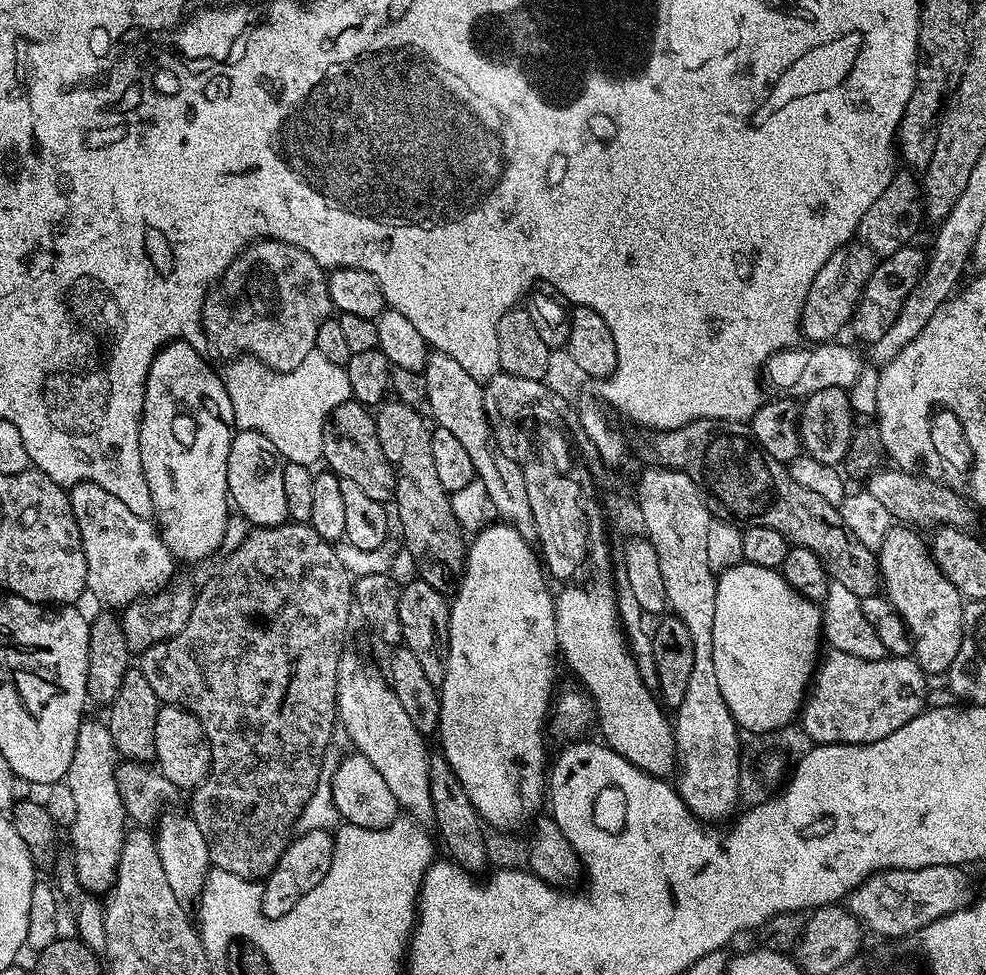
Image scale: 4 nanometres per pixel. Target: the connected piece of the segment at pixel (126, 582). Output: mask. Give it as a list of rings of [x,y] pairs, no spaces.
[[[94,482],[71,485],[70,499],[86,554],[89,593],[93,592],[102,603],[123,610],[135,600],[168,587],[173,579],[174,557],[160,536],[159,527],[149,517],[148,521],[147,515],[130,510],[126,502]]]

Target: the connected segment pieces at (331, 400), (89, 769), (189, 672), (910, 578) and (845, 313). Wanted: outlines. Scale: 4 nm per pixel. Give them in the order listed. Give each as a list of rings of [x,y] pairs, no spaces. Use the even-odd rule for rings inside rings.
[[[313,351],[302,358],[302,366],[292,372],[273,372],[261,360],[236,358],[222,375],[232,400],[235,427],[245,432],[261,432],[266,438],[323,441],[328,415],[342,402],[352,399],[347,367],[328,361]]]
[[[103,719],[81,720],[66,783],[74,790],[75,803],[74,822],[70,825],[72,864],[76,867],[77,882],[88,894],[107,893],[116,882],[116,867],[126,835],[126,813],[120,797],[120,782],[116,779],[117,763],[118,753],[107,723]]]
[[[285,522],[269,528],[253,527],[248,536],[234,550],[234,554],[223,557],[220,569],[204,584],[204,589],[195,593],[196,605],[192,607],[190,622],[182,629],[182,634],[174,634],[166,642],[158,642],[150,646],[139,657],[138,667],[146,674],[146,682],[154,689],[154,694],[168,706],[182,707],[193,712],[200,719],[202,730],[210,742],[212,765],[208,771],[208,779],[203,780],[191,793],[192,809],[190,815],[206,840],[212,868],[230,870],[230,874],[238,874],[238,878],[246,878],[264,882],[268,875],[278,866],[283,852],[293,840],[298,828],[300,815],[304,807],[312,800],[316,787],[320,784],[320,771],[324,768],[324,755],[328,752],[328,743],[332,740],[332,731],[338,728],[336,711],[336,687],[338,678],[338,662],[345,651],[344,635],[348,632],[348,623],[354,620],[354,576],[348,573],[346,565],[340,561],[333,545],[324,540],[312,529],[311,524]]]
[[[893,526],[882,538],[878,553],[882,592],[904,620],[916,663],[929,674],[944,674],[962,646],[966,600],[936,565],[925,537],[916,532],[912,526]]]
[[[845,243],[818,270],[810,290],[806,294],[806,302],[800,312],[800,330],[812,342],[832,342],[845,327],[849,327],[852,315],[856,312],[856,304],[860,301],[862,290],[875,270],[878,256],[865,243]]]

